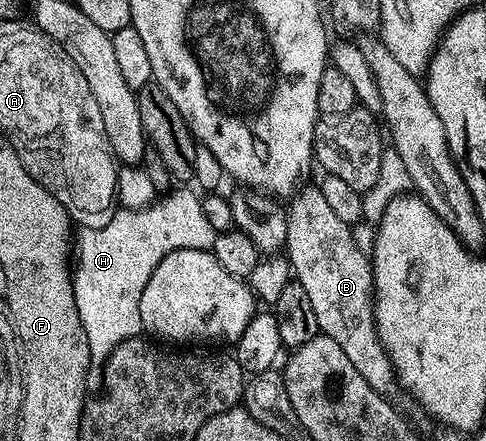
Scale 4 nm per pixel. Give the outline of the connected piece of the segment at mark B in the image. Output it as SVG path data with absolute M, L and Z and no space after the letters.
M312 185L302 191L303 188L290 200L291 208L285 211L285 256L290 270L301 289L305 289L309 305L313 305L313 317L317 317L320 332L333 337L333 341L341 345L345 357L353 361L353 369L365 377L378 395L391 397L397 391L397 380L391 358L385 353L375 328L375 278L368 252L359 248L353 227L333 213L318 186Z

